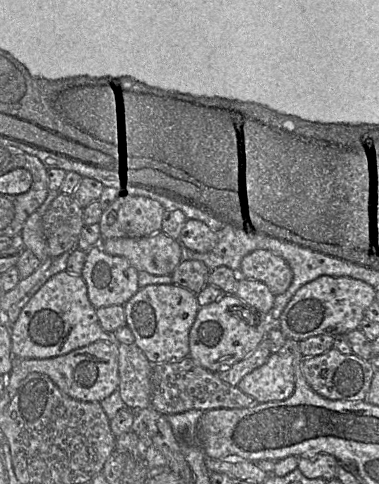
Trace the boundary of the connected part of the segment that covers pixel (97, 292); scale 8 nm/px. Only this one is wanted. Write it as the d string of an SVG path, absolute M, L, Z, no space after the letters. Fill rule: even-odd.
M100 245L86 252L81 273L90 303L97 309L125 305L140 289L138 270L125 258L106 253Z

